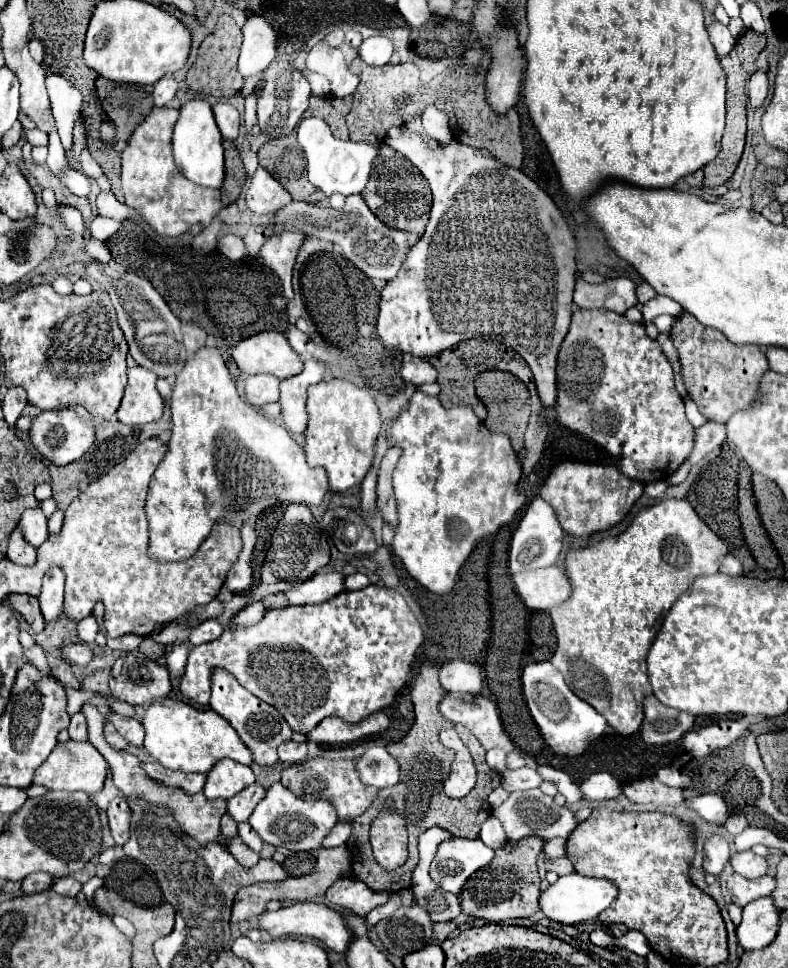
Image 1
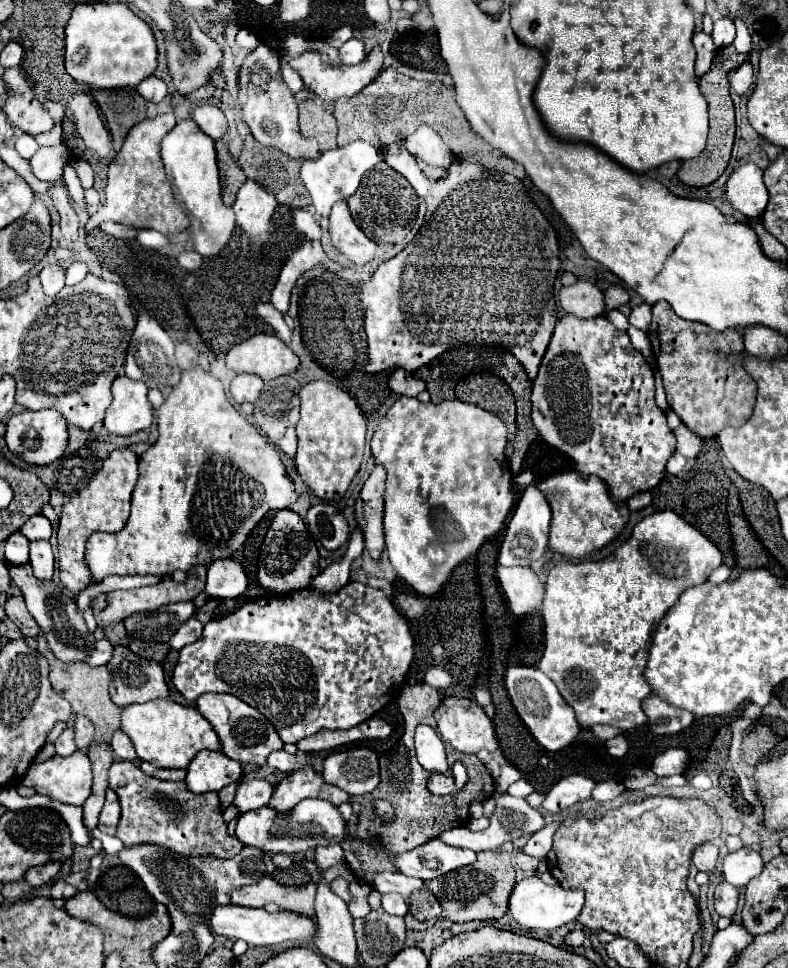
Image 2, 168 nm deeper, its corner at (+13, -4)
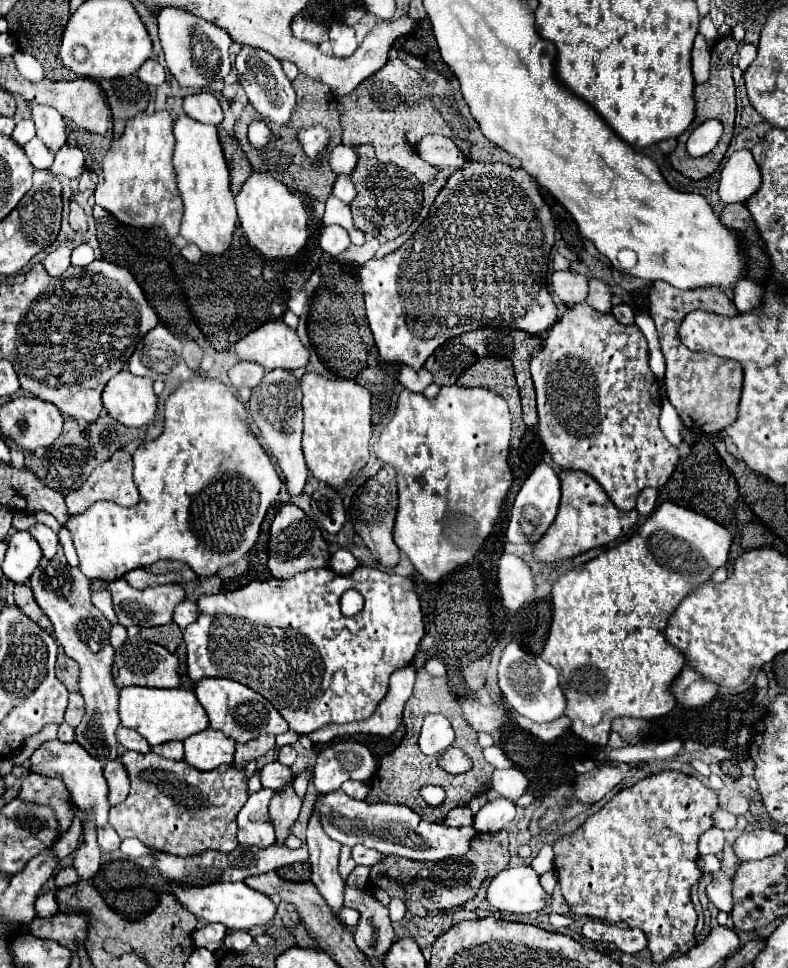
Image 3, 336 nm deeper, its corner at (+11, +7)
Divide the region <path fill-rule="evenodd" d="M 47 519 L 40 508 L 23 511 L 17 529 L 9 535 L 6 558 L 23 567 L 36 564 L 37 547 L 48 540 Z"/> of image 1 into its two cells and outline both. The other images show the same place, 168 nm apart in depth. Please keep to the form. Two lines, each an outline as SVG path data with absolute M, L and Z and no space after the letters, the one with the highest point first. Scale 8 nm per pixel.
M32 508L23 511L20 522L17 525L22 538L32 547L40 547L40 544L48 540L47 519L40 508Z
M16 529L9 535L8 549L5 557L16 565L30 567L36 564L37 548L26 543L20 531Z

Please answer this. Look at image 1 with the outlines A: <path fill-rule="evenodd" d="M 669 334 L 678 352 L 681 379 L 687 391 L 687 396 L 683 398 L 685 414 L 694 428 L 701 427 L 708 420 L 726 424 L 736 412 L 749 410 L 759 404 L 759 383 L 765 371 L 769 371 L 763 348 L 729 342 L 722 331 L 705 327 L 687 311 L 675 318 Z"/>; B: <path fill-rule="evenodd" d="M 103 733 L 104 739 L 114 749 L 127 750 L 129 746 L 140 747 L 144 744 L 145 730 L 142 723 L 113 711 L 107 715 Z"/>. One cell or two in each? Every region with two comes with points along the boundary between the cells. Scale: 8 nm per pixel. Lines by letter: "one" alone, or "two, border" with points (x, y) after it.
A: two, border (687, 396), (691, 398), (698, 409), (709, 419)
B: two, border (108, 718), (115, 730), (129, 745)

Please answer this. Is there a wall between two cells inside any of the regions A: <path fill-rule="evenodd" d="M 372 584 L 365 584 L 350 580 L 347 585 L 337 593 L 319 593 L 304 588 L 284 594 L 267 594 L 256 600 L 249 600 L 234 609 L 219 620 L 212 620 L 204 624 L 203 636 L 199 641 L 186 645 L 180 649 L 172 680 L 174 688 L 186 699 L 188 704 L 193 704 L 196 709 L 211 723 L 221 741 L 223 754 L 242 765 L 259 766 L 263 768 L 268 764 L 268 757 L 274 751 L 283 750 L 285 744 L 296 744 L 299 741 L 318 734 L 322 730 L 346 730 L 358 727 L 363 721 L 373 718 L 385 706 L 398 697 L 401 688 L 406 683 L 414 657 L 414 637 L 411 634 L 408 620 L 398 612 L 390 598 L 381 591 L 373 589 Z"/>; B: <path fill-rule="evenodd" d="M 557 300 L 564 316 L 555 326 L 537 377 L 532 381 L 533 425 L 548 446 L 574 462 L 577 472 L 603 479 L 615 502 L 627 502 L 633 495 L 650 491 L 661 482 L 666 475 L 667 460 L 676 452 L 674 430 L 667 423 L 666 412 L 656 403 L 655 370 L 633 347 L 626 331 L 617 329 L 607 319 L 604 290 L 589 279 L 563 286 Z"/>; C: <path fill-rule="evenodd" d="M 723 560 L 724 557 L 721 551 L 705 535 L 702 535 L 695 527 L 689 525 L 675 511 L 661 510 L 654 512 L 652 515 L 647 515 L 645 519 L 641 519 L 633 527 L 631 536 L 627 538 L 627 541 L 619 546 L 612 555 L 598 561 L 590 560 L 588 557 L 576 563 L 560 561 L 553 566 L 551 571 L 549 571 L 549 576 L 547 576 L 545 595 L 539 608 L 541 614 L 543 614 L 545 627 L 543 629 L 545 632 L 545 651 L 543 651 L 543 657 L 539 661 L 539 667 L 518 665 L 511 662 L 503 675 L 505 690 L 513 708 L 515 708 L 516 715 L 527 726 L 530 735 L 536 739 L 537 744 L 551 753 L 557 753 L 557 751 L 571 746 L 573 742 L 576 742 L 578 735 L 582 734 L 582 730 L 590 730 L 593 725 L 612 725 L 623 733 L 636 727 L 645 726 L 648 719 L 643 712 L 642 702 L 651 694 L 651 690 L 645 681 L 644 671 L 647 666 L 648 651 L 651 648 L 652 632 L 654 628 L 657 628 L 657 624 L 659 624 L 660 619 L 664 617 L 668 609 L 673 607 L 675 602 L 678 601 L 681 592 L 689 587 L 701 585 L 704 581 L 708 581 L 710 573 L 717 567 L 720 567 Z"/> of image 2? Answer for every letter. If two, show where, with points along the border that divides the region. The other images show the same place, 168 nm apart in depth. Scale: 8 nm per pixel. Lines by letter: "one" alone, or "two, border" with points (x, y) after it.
A: two, border (192, 703), (203, 692), (234, 694), (256, 708), (286, 743)
B: two, border (564, 314), (575, 314), (580, 318), (605, 316)
C: two, border (537, 667), (552, 680), (558, 693), (574, 711), (578, 724), (582, 729)

